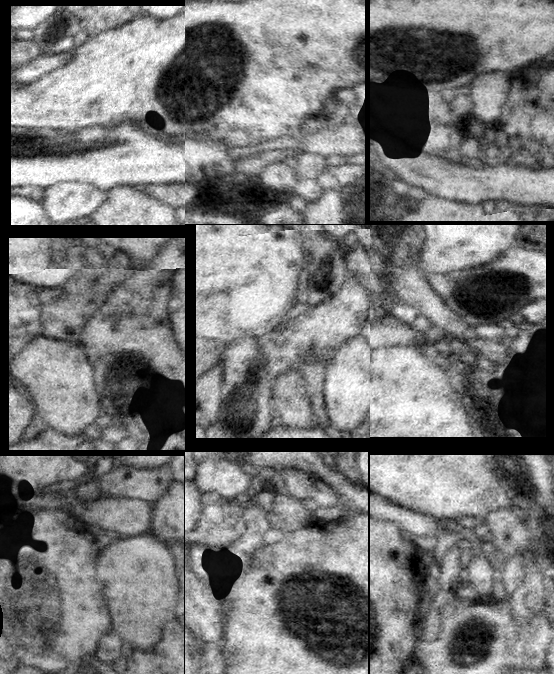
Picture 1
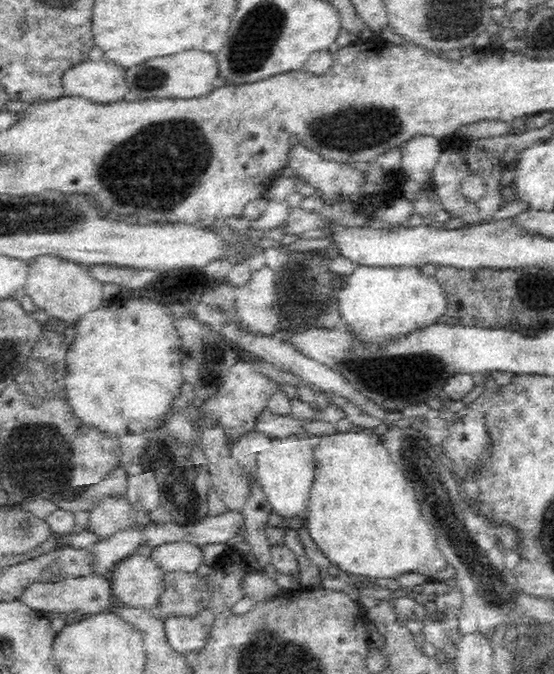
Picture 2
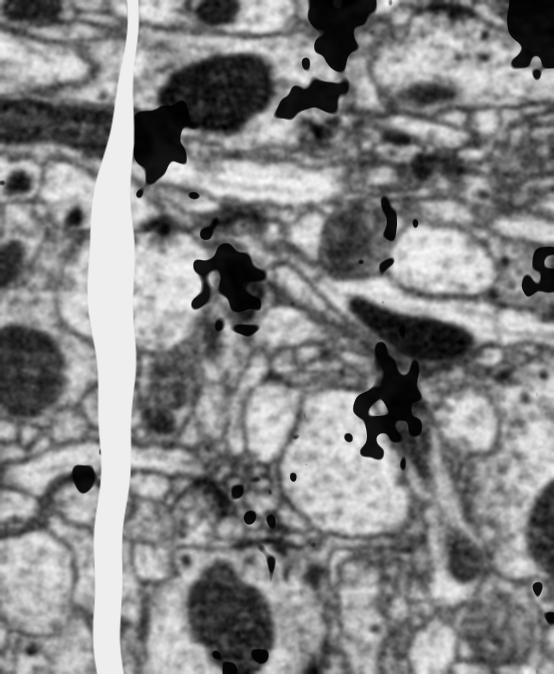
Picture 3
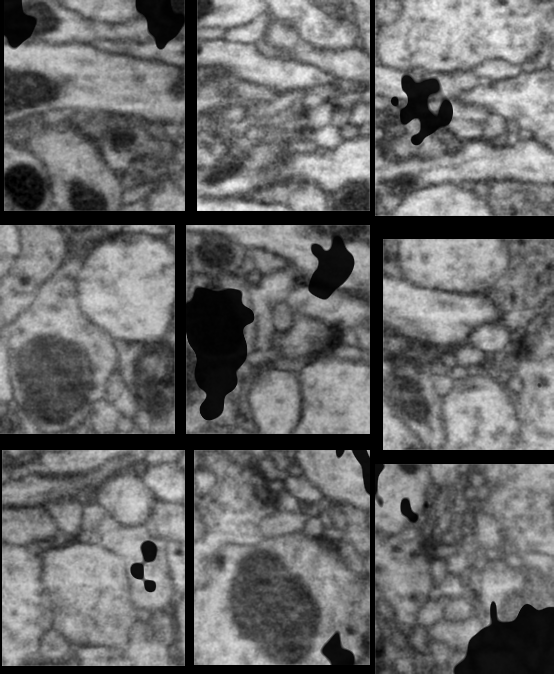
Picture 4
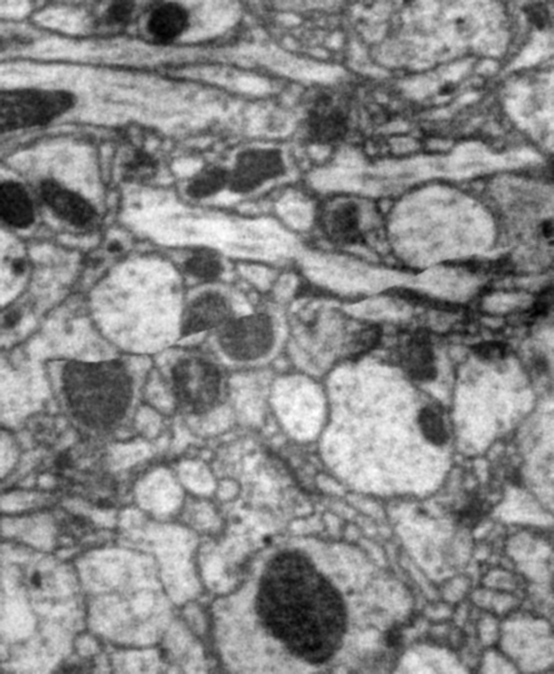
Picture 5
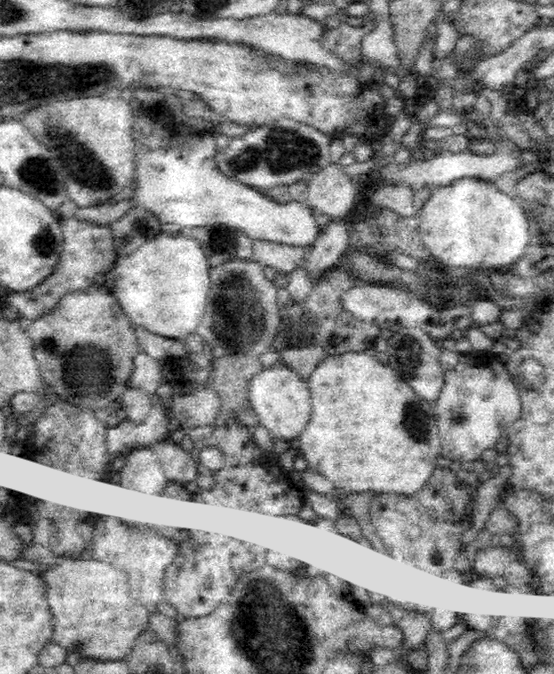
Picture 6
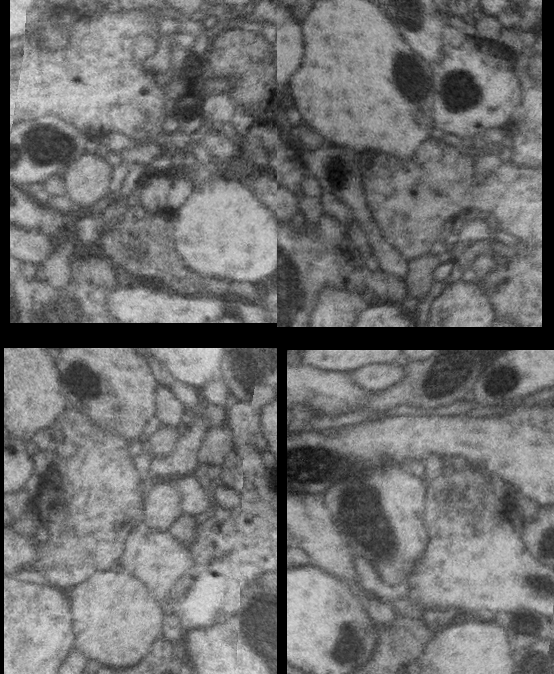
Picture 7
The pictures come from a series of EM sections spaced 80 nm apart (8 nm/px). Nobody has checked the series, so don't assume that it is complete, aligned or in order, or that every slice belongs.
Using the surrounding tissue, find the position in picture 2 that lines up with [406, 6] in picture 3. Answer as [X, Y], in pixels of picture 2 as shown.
[324, 49]

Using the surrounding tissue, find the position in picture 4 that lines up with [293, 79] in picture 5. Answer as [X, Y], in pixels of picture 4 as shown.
[314, 68]

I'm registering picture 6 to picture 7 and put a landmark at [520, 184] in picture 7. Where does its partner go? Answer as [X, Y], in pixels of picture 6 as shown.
[530, 506]

